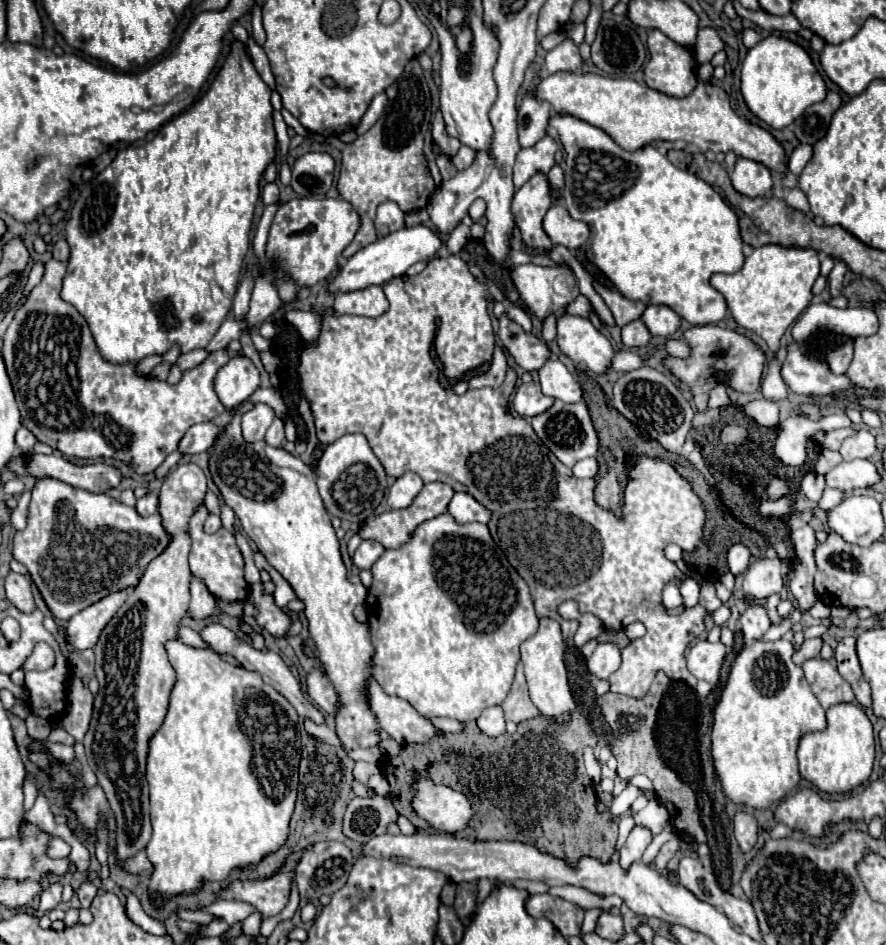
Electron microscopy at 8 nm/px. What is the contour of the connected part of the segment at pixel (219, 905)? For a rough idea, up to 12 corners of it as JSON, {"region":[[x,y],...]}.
{"region":[[222,900],[206,908],[230,926],[242,922],[256,908],[240,900]]}

